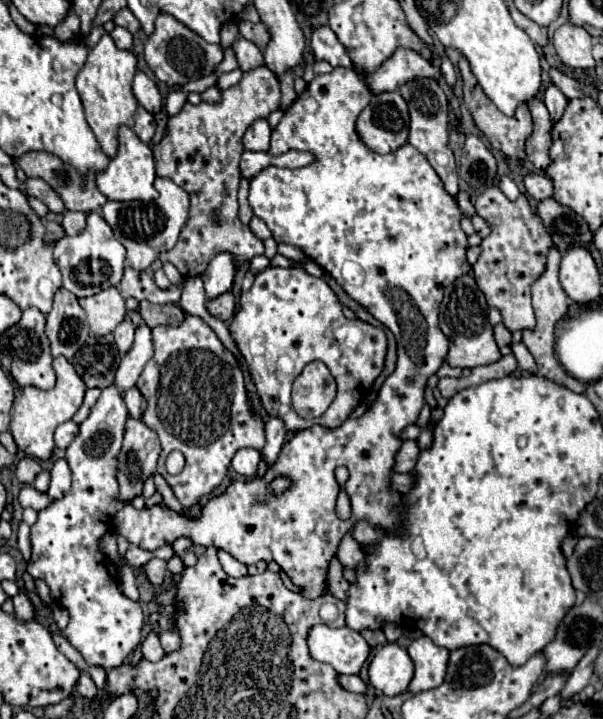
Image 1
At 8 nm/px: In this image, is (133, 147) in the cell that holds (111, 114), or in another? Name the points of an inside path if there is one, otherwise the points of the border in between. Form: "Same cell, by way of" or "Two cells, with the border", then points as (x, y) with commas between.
Two cells, with the border (110, 158), (114, 158), (116, 156), (116, 153), (118, 152), (118, 129), (121, 126), (128, 126), (133, 128)

